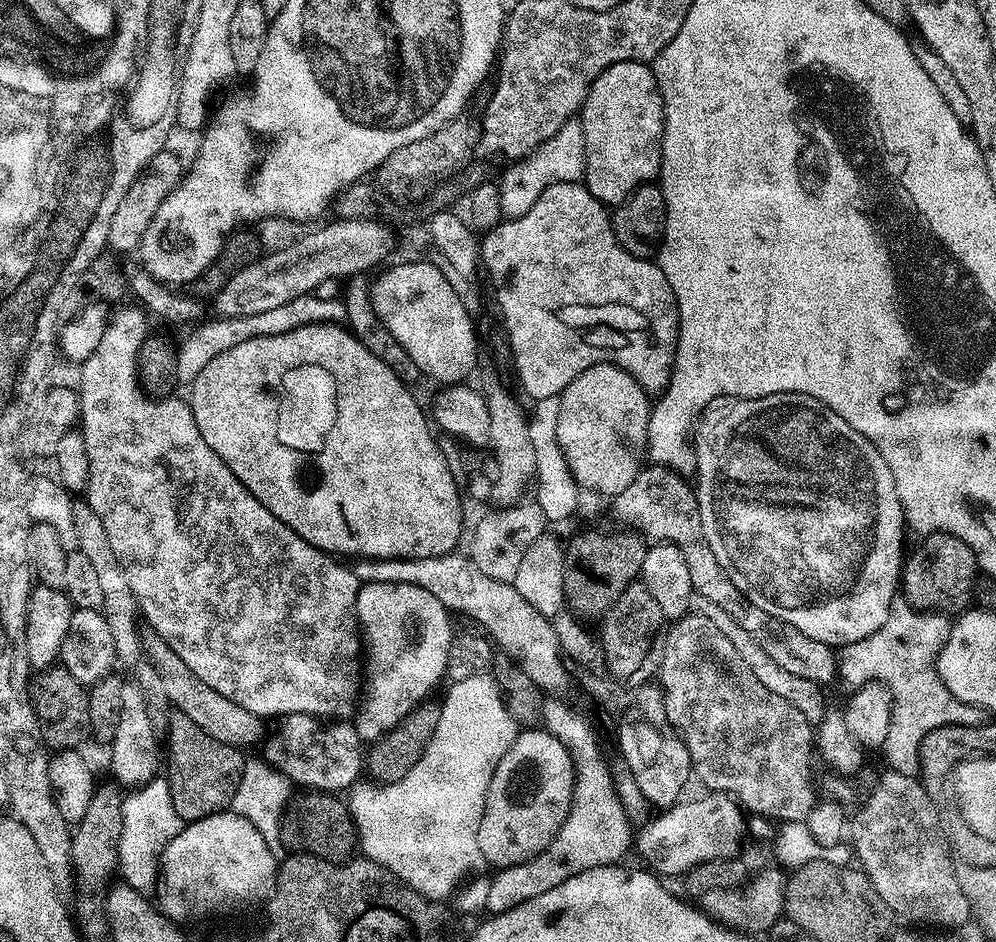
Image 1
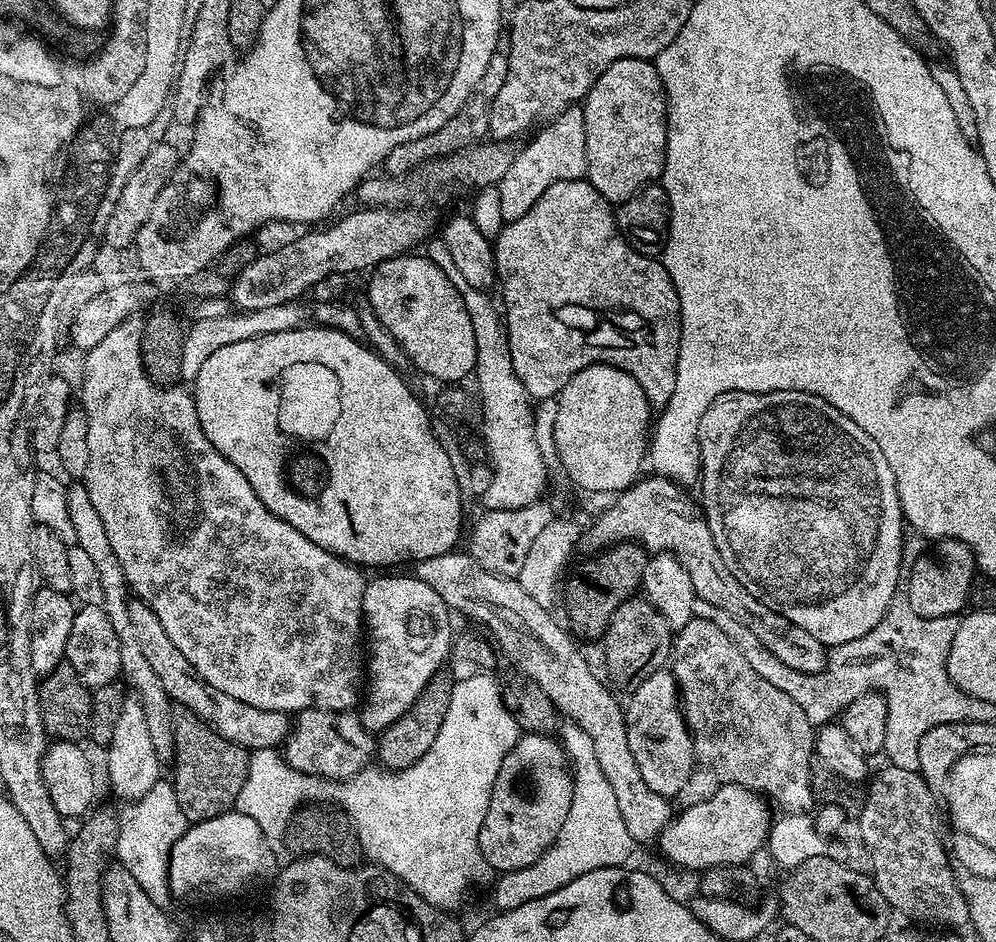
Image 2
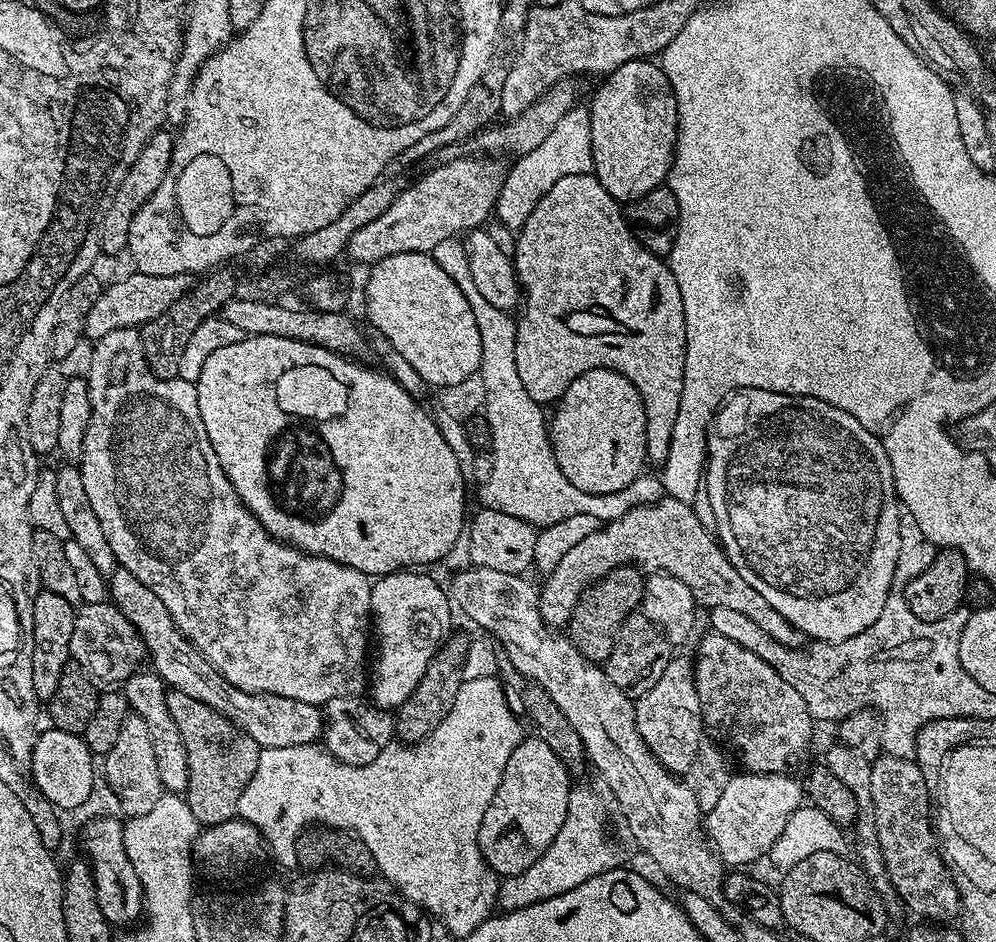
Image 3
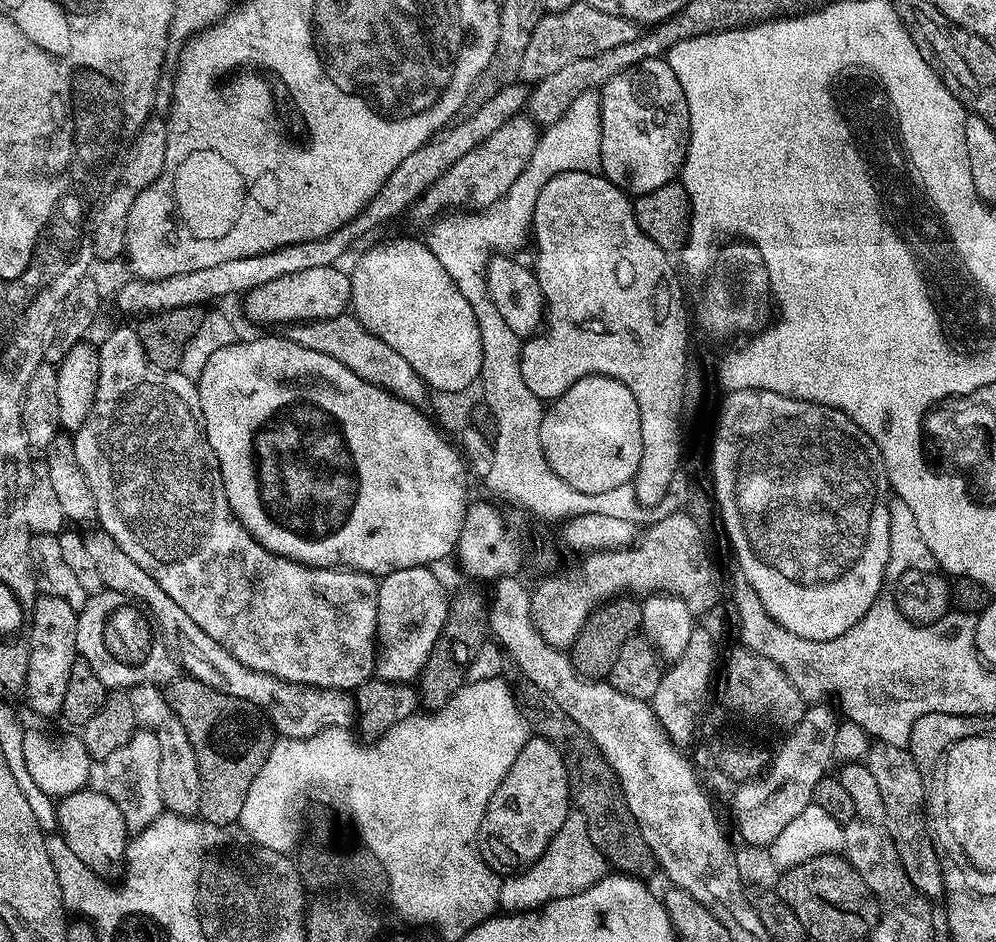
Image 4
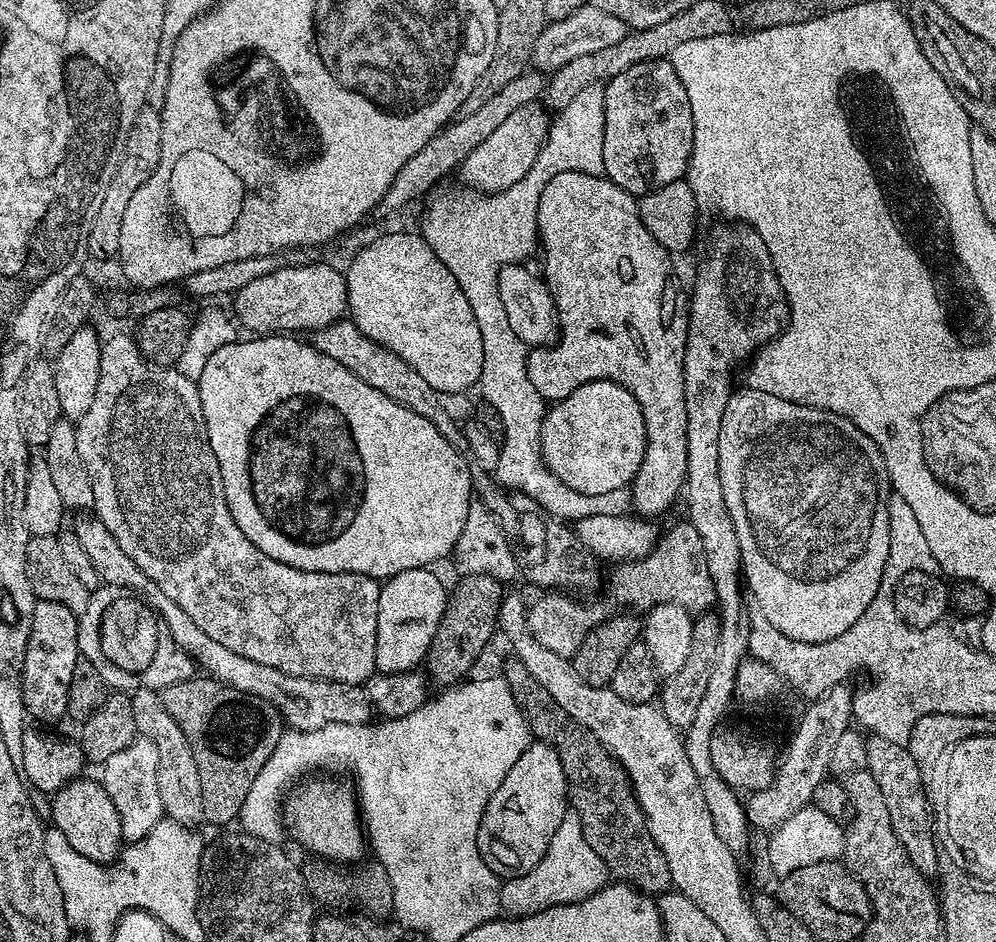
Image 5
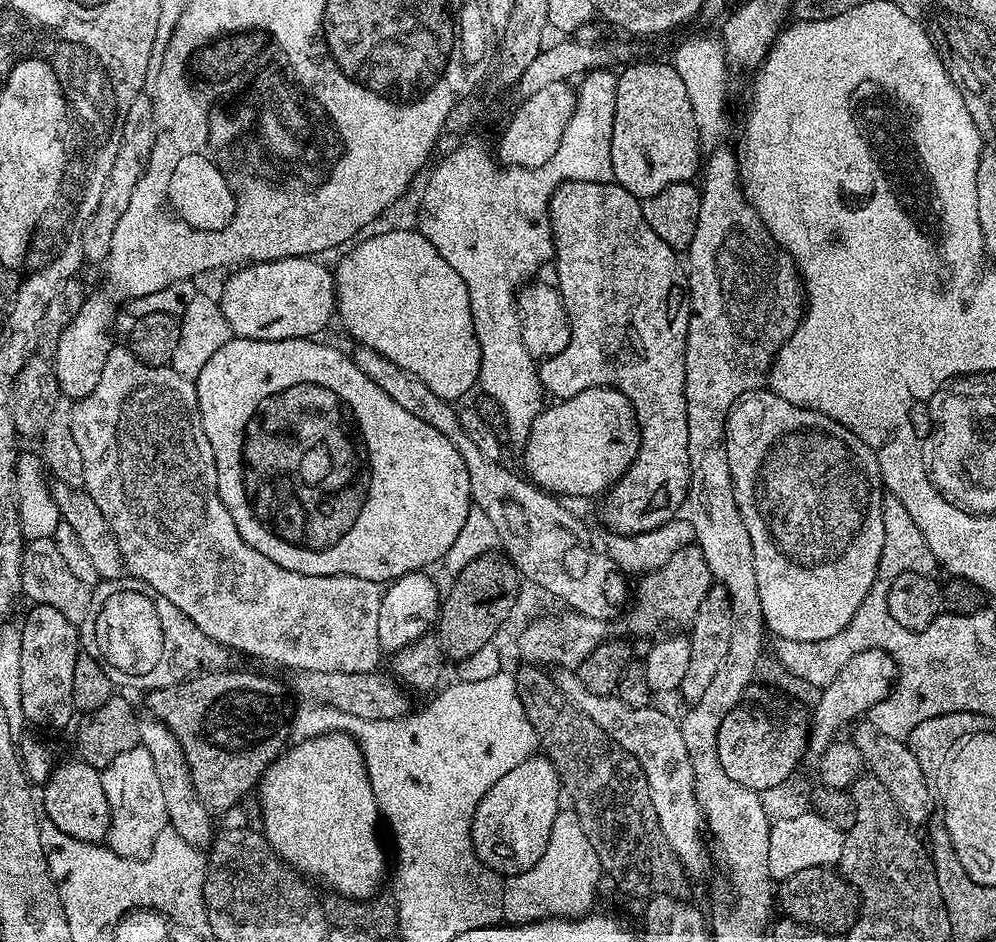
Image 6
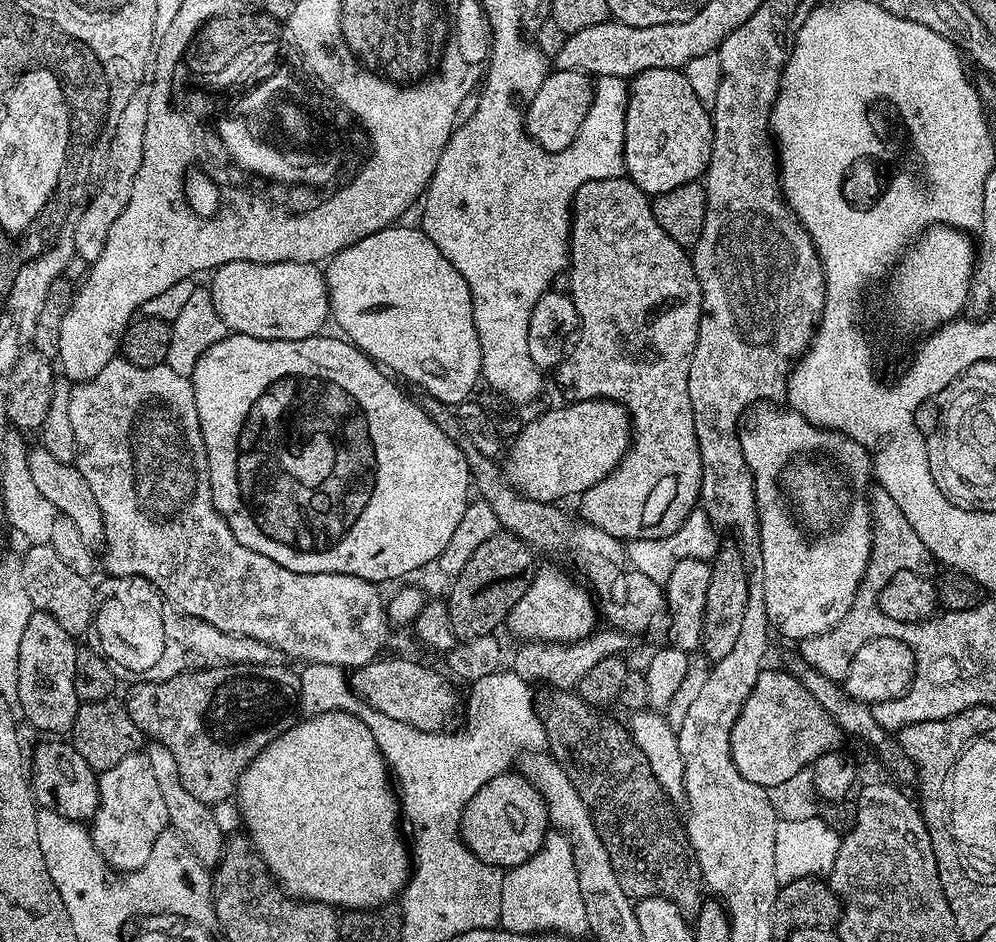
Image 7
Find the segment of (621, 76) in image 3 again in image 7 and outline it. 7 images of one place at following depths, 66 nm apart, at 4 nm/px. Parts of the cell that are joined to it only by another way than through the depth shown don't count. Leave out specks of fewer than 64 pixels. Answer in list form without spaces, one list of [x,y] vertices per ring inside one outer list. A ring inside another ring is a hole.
[[[663,68],[662,70],[642,70],[642,74],[631,77],[628,85],[628,105],[625,110],[625,150],[624,150],[624,171],[627,179],[641,188],[642,191],[648,193],[649,197],[658,194],[666,194],[666,190],[674,190],[674,186],[682,186],[683,184],[695,184],[703,177],[708,170],[710,162],[710,150],[712,149],[712,113],[698,98],[698,94],[694,94],[694,89],[690,87],[690,82],[686,82],[683,71],[678,68]]]

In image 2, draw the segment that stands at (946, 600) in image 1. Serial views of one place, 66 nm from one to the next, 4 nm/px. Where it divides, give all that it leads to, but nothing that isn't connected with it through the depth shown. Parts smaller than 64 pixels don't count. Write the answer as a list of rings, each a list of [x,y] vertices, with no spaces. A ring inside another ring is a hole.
[[[961,540],[935,541],[930,550],[915,560],[911,568],[912,573],[909,576],[907,573],[906,576],[906,598],[914,614],[933,620],[943,616],[956,616],[965,611],[970,586],[973,578],[978,575],[978,569],[975,554]]]

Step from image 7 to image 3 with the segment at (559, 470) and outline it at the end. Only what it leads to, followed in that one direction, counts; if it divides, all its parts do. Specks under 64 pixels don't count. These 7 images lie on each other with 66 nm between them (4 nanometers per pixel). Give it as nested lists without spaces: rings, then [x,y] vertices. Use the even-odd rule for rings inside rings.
[[[613,368],[590,370],[570,382],[555,408],[556,413],[550,416],[553,456],[562,474],[579,490],[613,494],[629,486],[645,471],[648,419],[638,390],[634,390],[625,376]]]

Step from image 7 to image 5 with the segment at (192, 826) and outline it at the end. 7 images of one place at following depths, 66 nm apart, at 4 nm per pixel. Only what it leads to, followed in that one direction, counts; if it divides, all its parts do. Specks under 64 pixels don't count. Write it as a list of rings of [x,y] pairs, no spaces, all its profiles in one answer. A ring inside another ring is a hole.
[[[138,688],[131,693],[134,710],[134,726],[145,740],[154,742],[158,750],[158,794],[162,794],[164,815],[182,826],[201,823],[204,820],[202,802],[202,778],[198,778],[198,762],[194,762],[194,750],[182,734],[182,726],[170,718],[170,710],[162,706],[160,692],[154,688]]]

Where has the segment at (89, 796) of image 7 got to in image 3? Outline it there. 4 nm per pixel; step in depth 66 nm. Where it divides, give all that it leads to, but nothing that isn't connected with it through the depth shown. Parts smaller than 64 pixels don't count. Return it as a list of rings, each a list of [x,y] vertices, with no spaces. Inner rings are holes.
[[[112,816],[94,817],[84,828],[84,852],[83,855],[92,866],[98,906],[102,906],[102,914],[113,926],[119,926],[119,924],[135,925],[137,923],[135,920],[139,916],[141,919],[146,908],[144,883],[138,878],[138,874],[126,854],[124,824],[121,821],[116,821]]]

